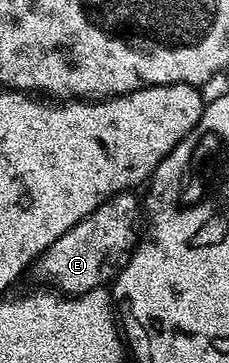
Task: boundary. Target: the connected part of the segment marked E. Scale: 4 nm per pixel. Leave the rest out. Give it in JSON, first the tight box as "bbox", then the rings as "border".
{"bbox":[34,190,142,296],"border":[[[129,190],[108,197],[105,204],[98,206],[98,210],[66,230],[58,242],[50,242],[46,251],[34,261],[34,273],[44,283],[41,285],[51,286],[66,296],[81,296],[107,285],[132,247],[136,211],[142,208],[141,197],[139,200],[136,195],[135,191]]]}

